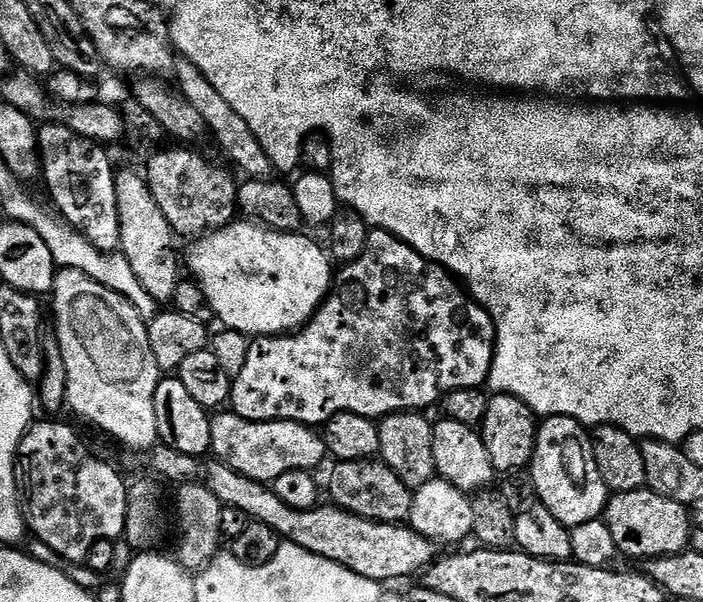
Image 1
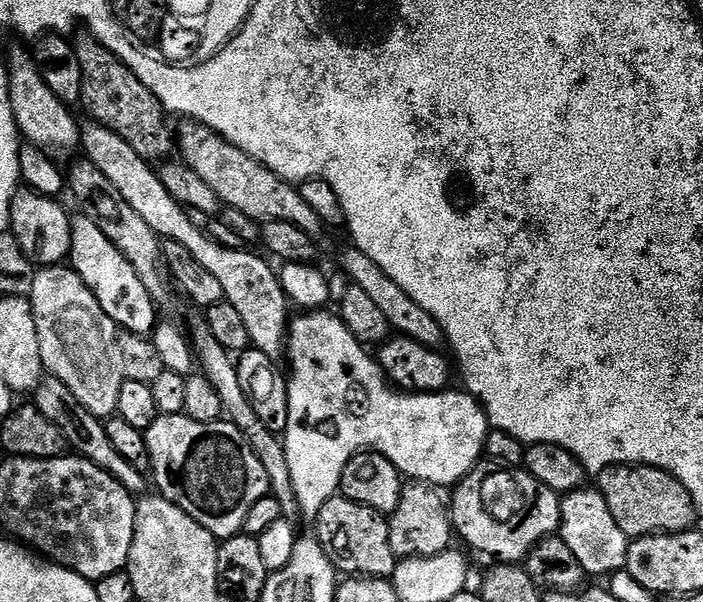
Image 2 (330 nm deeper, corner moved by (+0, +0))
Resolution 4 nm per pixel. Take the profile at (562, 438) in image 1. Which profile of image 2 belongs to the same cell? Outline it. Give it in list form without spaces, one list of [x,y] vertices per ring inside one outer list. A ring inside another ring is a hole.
[[[585,486],[577,492],[569,492],[560,501],[560,530],[558,535],[564,539],[566,546],[574,558],[582,566],[589,577],[611,577],[614,572],[622,572],[628,566],[628,546],[630,537],[618,530],[618,522],[610,514],[610,506],[606,506],[606,498],[602,498],[599,487]]]

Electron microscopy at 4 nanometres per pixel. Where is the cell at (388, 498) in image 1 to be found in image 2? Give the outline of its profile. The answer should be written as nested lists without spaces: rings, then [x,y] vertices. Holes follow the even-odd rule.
[[[339,494],[322,506],[314,521],[314,535],[320,539],[322,550],[336,567],[337,573],[345,577],[379,576],[390,578],[394,574],[398,559],[390,546],[389,521],[370,506],[350,502]]]

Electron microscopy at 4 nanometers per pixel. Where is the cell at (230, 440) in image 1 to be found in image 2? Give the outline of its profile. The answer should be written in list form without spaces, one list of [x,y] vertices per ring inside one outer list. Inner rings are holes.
[[[186,415],[159,416],[146,429],[148,441],[148,463],[150,476],[156,479],[159,495],[164,496],[178,510],[186,510],[198,526],[206,526],[217,541],[229,540],[232,536],[243,533],[246,514],[250,506],[262,497],[269,495],[269,484],[266,470],[262,468],[258,457],[247,444],[246,438],[227,419],[221,418],[210,422],[194,421]]]

